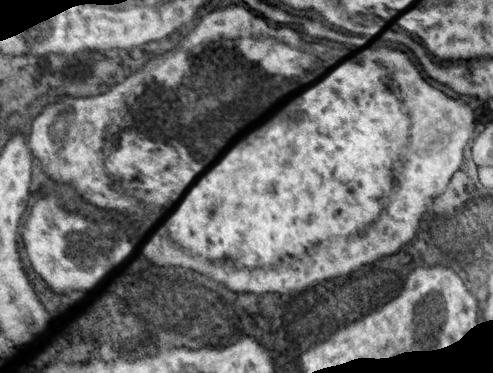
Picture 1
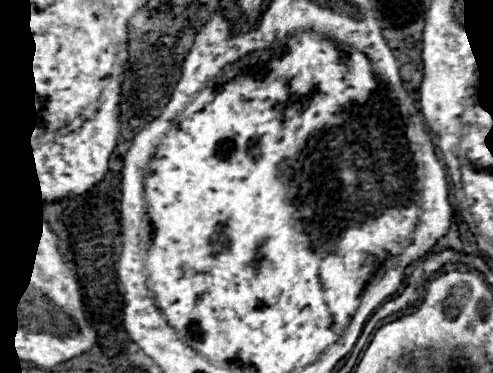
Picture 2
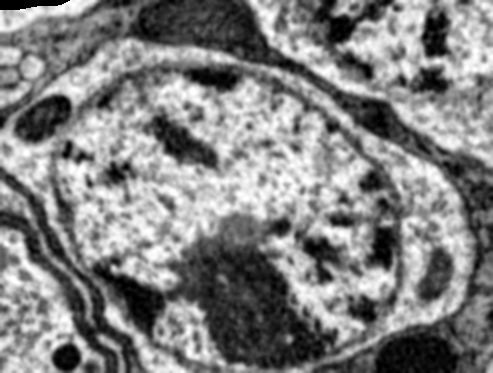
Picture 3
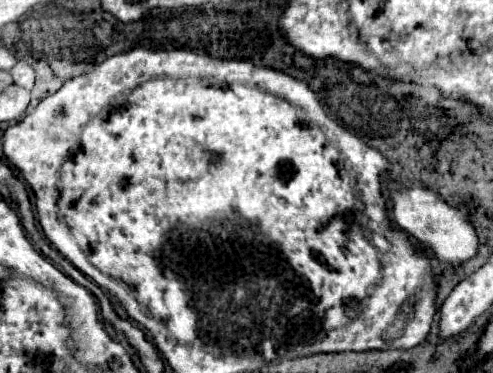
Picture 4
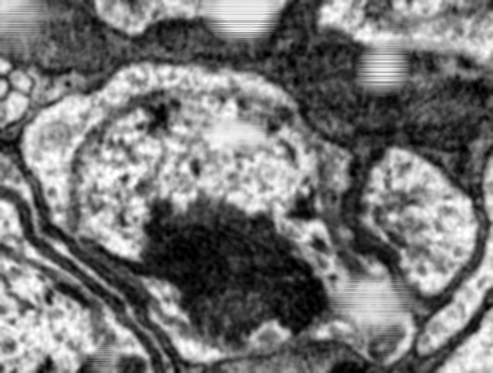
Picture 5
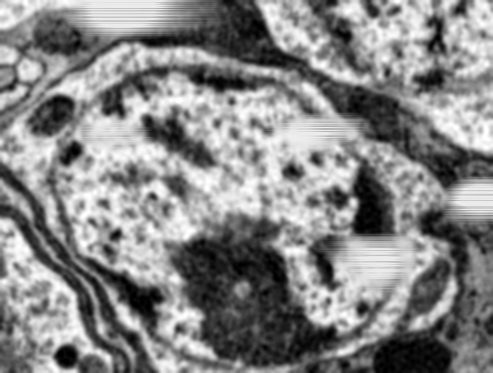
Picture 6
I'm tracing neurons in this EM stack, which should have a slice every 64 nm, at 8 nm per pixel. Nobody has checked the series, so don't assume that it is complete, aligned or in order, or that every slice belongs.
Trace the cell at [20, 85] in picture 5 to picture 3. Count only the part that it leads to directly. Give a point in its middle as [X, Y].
[34, 67]

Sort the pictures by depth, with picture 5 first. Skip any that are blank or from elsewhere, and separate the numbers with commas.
5, 1, 4, 2, 6, 3

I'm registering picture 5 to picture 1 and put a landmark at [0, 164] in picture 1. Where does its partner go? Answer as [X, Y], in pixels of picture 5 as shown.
[460, 328]

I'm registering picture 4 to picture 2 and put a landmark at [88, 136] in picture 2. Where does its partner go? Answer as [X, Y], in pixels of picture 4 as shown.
[323, 39]

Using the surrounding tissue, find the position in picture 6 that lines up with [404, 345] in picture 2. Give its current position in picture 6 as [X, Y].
[63, 314]

